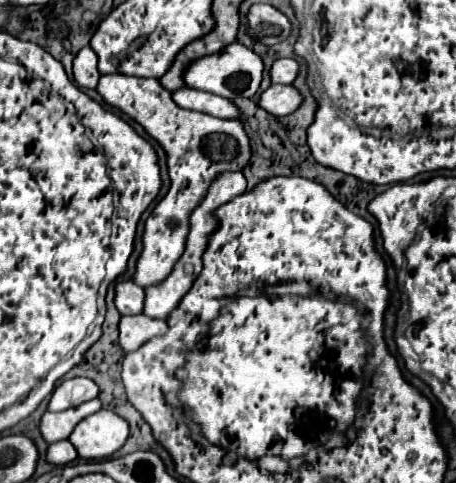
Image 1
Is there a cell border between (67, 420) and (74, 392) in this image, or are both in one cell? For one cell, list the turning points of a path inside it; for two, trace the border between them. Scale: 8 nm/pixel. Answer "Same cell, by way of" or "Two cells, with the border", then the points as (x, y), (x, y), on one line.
Two cells, with the border (48, 411), (62, 412), (63, 410), (68, 410), (69, 408), (80, 406), (81, 404), (83, 404), (83, 402), (88, 402), (89, 400), (98, 397)

